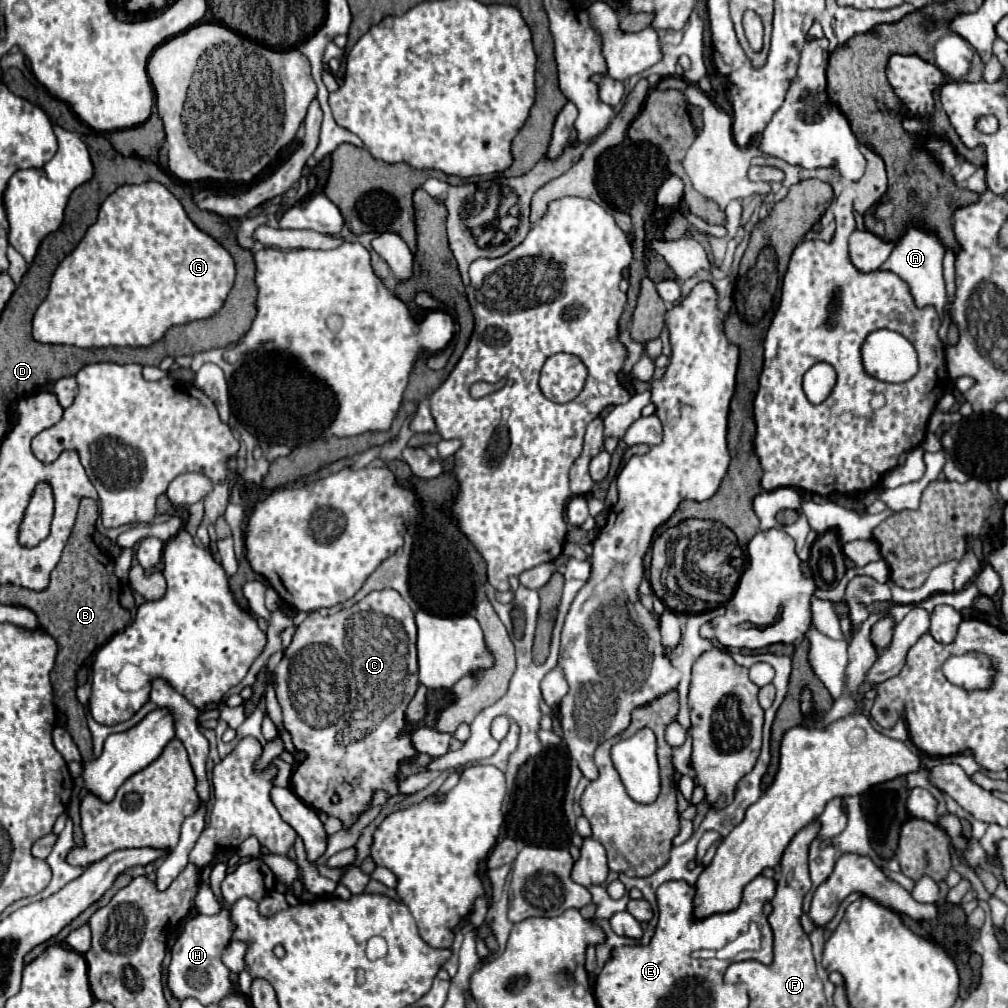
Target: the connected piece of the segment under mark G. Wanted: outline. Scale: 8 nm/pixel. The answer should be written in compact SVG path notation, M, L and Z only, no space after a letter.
M158 182L120 186L104 200L98 220L54 272L50 292L34 314L34 340L84 349L147 347L172 326L214 316L222 308L234 276L234 260L228 250L194 226L180 200L166 186Z

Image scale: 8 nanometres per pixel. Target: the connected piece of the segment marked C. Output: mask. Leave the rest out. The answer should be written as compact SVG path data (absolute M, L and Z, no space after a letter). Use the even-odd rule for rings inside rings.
M392 588L370 592L352 608L332 616L310 612L296 628L284 658L276 668L276 698L284 714L284 728L290 732L294 746L306 752L306 760L292 776L294 792L312 808L328 812L350 826L364 810L370 808L372 792L382 788L390 794L398 792L398 768L402 758L410 758L416 750L410 746L410 734L402 734L406 726L404 710L414 698L418 682L416 658L416 626L414 610ZM332 794L340 796L340 804L332 804Z

